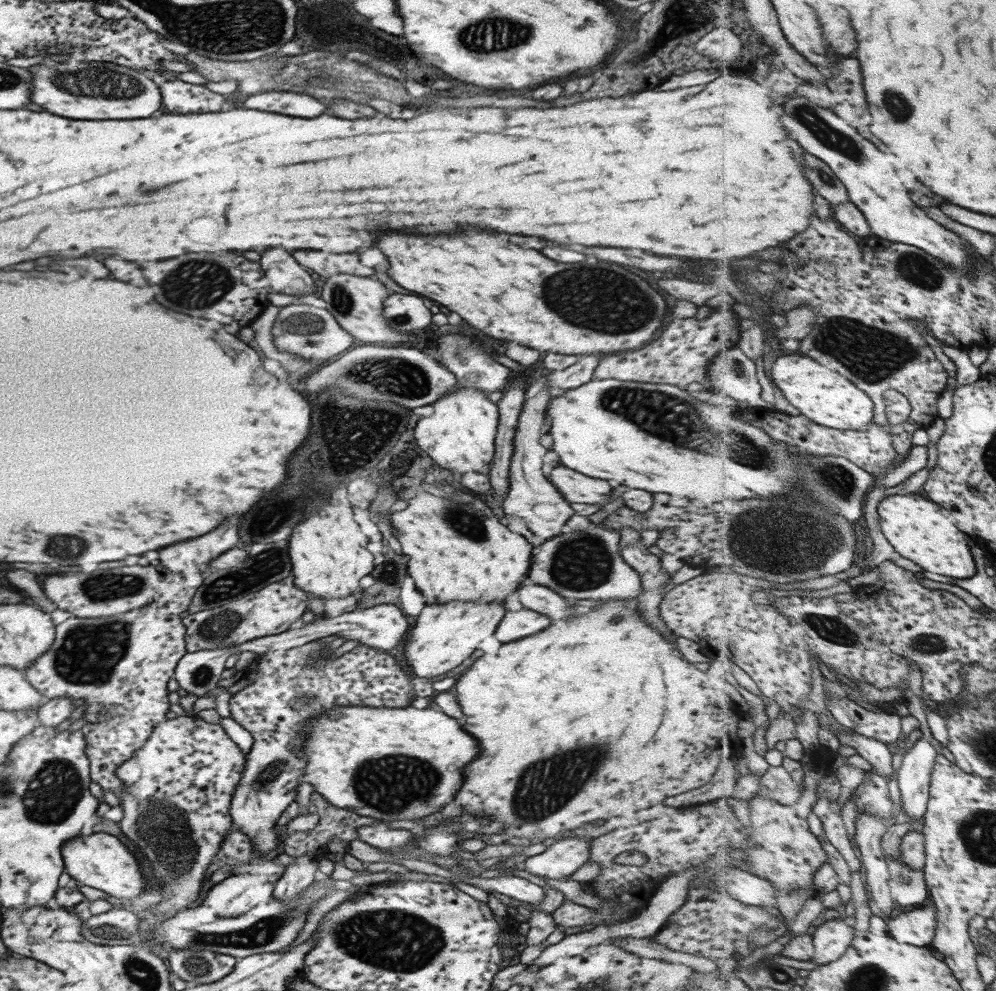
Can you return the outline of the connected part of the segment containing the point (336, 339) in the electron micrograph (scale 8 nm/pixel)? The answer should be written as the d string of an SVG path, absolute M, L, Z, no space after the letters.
M326 322L314 334L304 334L303 336L283 333L274 338L279 351L298 355L310 362L322 362L332 356L344 354L354 344L354 338L336 322Z

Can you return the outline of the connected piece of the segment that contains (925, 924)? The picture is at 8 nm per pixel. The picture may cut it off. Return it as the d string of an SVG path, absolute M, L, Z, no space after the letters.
M936 904L924 906L914 912L902 914L890 922L890 932L900 942L916 946L932 945L939 929L939 915Z

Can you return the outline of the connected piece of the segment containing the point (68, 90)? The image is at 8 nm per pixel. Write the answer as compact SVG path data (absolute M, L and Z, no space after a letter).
M42 62L28 68L32 78L31 102L72 120L132 120L163 111L161 90L142 71L109 62Z

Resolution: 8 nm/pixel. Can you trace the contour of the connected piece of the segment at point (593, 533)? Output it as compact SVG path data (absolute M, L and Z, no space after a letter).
M591 522L588 528L582 531L564 525L559 535L544 541L538 546L539 551L532 554L529 578L534 580L536 585L550 588L568 600L632 600L642 592L641 575L623 559L618 542L620 533L604 528L602 524Z

